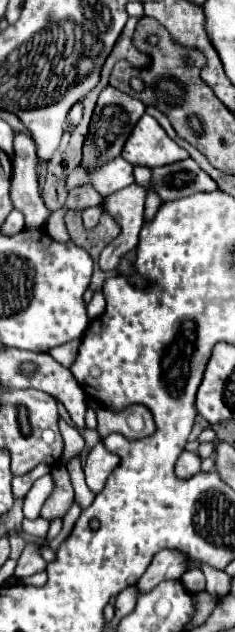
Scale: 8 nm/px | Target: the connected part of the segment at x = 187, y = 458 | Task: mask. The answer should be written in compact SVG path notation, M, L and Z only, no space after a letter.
M183 452L177 460L177 466L175 466L175 472L179 478L189 478L193 474L197 474L201 468L201 456L195 454L195 452Z

